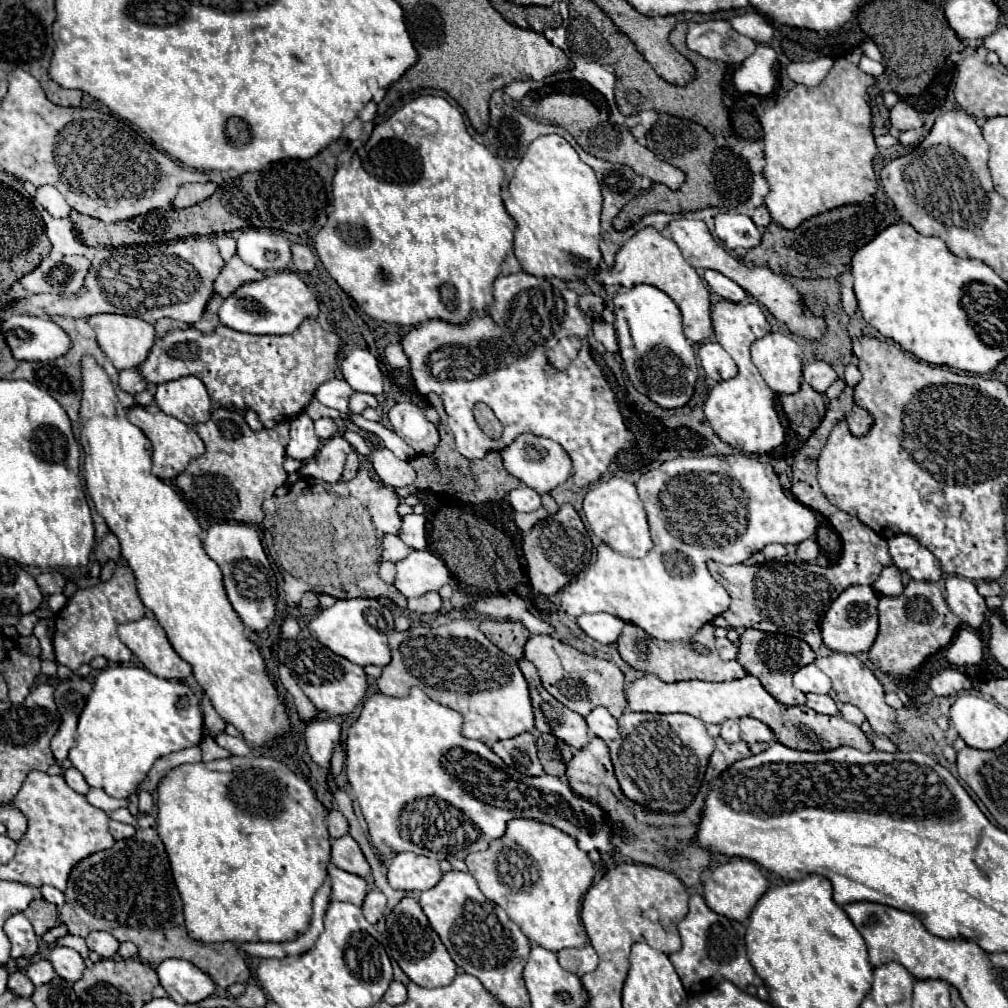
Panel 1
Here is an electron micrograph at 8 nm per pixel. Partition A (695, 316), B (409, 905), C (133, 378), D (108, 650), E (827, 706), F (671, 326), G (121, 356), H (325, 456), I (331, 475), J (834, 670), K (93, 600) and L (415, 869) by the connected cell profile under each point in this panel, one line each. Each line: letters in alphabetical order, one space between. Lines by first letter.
A
B
C
D K
E
F
G
H I
J
L

